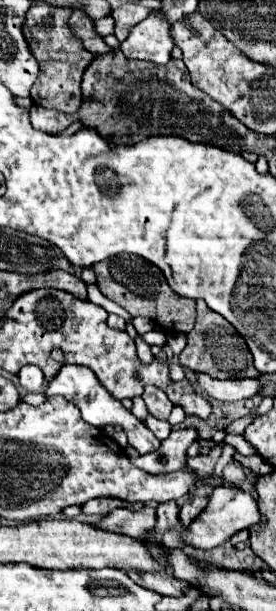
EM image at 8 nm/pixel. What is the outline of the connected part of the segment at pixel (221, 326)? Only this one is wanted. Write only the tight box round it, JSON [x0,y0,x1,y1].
[179,299,259,379]

